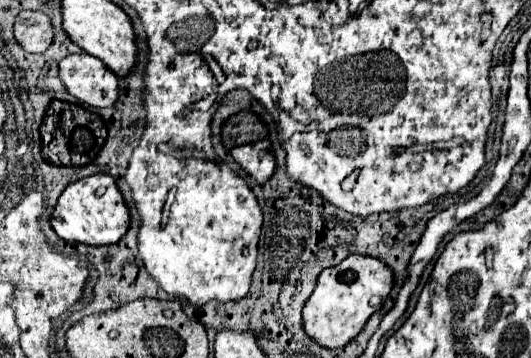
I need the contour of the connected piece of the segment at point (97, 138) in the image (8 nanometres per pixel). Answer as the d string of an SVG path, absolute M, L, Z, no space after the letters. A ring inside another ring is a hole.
M53 102L41 124L43 158L55 166L85 166L97 158L105 136L105 124L97 114L85 110L83 106Z

